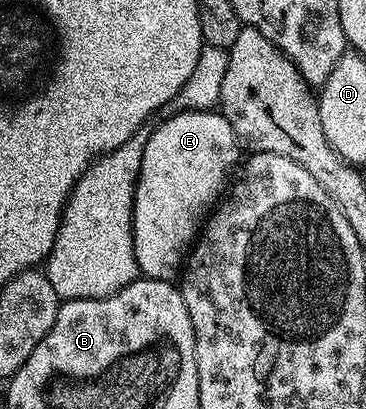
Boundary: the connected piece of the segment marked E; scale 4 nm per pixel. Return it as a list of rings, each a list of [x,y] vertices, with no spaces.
[[[182,109],[177,112],[172,114],[154,134],[151,132],[147,136],[134,192],[136,263],[143,278],[151,277],[157,281],[170,281],[173,273],[175,272],[175,276],[183,268],[188,250],[193,246],[206,218],[210,216],[223,196],[239,164],[240,142],[232,131],[232,123],[228,123],[228,119],[221,111]]]

